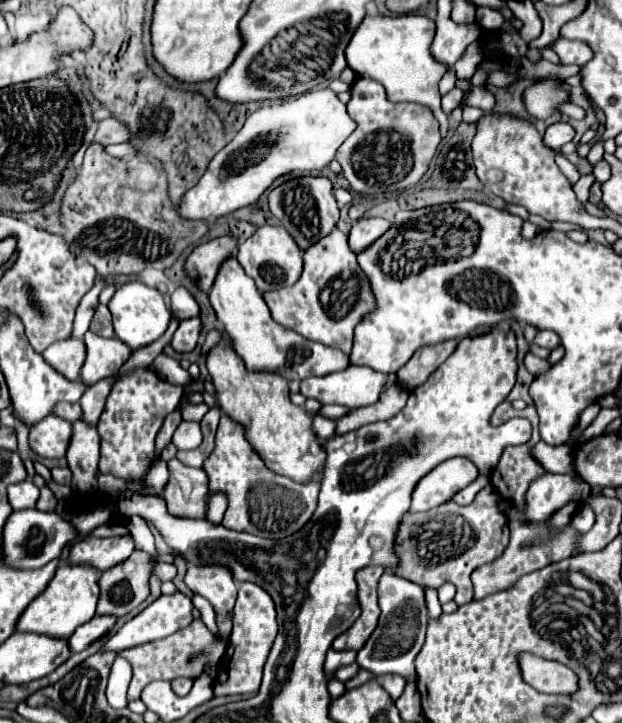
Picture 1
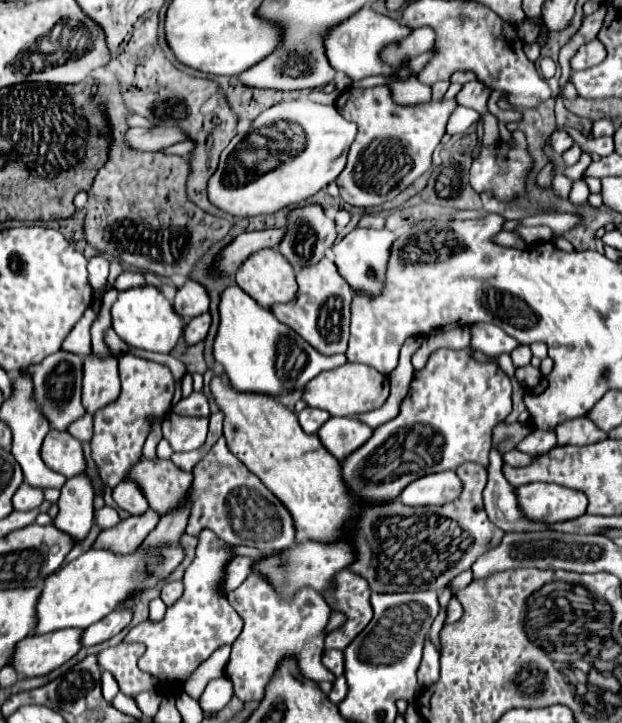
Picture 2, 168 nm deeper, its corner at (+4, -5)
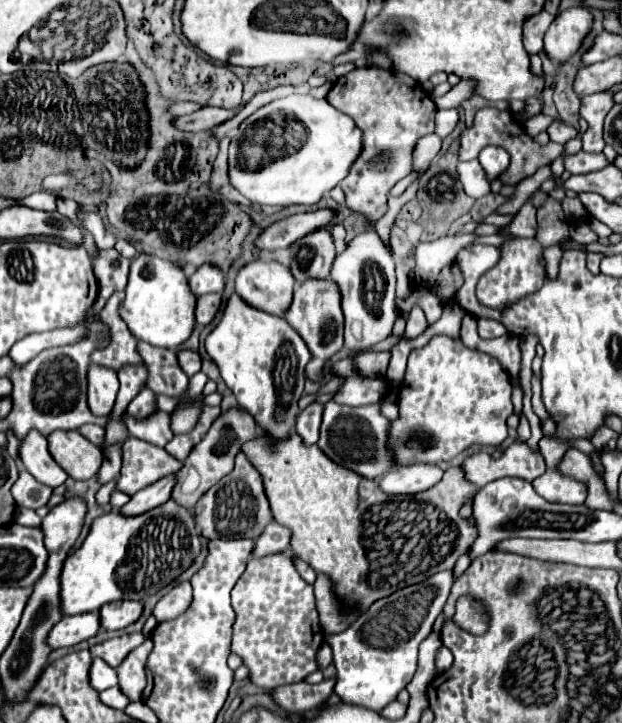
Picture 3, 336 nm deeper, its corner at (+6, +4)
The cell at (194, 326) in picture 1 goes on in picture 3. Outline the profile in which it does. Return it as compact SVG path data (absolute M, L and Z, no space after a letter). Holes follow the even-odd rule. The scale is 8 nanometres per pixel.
M205 294L205 296L199 296L197 310L195 310L197 324L207 326L215 318L215 314L219 312L219 306L221 306L221 294Z

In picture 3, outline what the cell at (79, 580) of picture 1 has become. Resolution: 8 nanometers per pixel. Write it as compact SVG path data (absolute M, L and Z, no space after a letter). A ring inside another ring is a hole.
M167 500L165 504L145 512L145 514L139 514L139 516L123 516L121 512L117 510L111 510L109 514L103 514L99 518L93 520L91 524L91 530L85 538L85 542L81 544L79 550L75 550L67 560L65 560L65 566L63 566L63 572L61 572L61 610L65 616L73 616L73 614L83 614L83 612L99 612L99 608L107 602L115 602L117 598L123 598L123 600L147 600L149 596L157 594L161 588L165 588L167 584L171 584L181 572L185 572L197 558L197 554L201 552L201 542L199 542L199 536L201 532L197 530L197 524L195 524L195 518L193 518L193 510L185 510L183 506L177 506L177 502L173 500Z

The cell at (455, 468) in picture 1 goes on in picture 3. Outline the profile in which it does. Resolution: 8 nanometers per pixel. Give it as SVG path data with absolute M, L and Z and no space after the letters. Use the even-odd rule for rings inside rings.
M409 464L387 472L379 486L385 494L417 494L429 490L443 478L443 470L431 464Z

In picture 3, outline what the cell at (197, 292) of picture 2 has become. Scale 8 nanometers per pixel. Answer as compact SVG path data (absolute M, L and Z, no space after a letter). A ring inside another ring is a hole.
M205 264L205 266L199 266L199 270L189 278L189 286L195 296L203 296L209 292L223 292L225 274L217 266Z

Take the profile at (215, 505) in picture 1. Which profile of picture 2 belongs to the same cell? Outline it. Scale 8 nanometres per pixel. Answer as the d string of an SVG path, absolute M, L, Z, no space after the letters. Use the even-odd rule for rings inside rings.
M203 529L199 533L195 559L183 576L183 597L167 607L167 613L161 621L145 619L125 635L125 643L143 643L147 647L149 664L140 664L138 667L155 675L161 687L175 685L175 681L185 681L193 673L193 669L197 669L197 665L203 663L217 647L231 645L241 633L243 621L219 589L223 567L229 559L231 547L225 545L213 531Z

